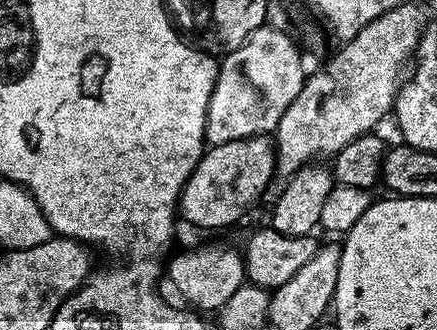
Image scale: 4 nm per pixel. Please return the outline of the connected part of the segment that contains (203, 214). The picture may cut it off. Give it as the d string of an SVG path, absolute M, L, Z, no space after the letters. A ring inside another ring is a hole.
M254 135L253 137L245 137L244 139L234 139L233 141L225 141L225 145L217 145L210 149L204 150L199 163L195 166L195 171L189 177L189 181L183 187L183 194L179 197L178 210L192 223L195 227L231 227L259 198L263 195L263 190L271 183L271 178L276 178L277 168L275 166L275 145L274 142L267 135Z

